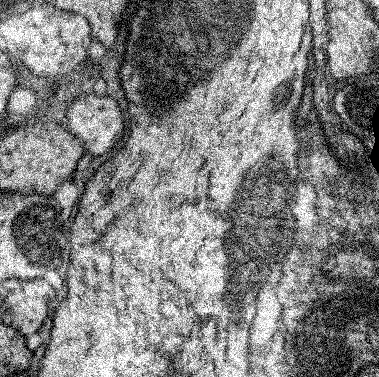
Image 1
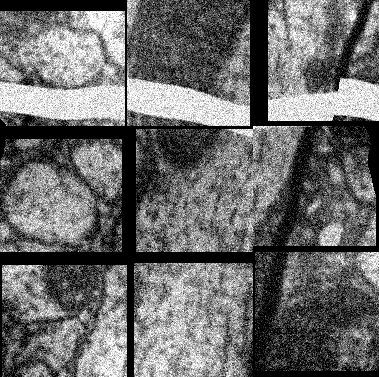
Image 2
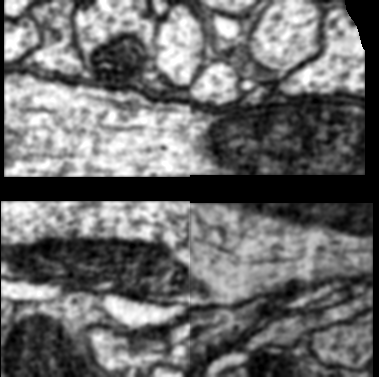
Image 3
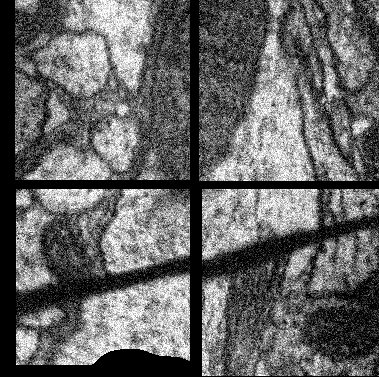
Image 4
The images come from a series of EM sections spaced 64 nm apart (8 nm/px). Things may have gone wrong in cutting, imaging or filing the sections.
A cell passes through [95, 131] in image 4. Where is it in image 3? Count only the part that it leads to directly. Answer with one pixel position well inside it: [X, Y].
[214, 87]

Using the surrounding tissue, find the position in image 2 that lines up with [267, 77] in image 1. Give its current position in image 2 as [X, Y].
[293, 51]

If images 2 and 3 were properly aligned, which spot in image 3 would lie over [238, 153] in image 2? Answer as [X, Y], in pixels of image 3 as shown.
[244, 218]

